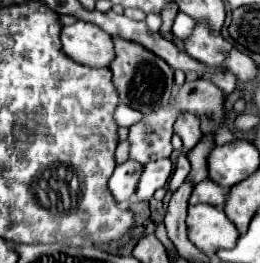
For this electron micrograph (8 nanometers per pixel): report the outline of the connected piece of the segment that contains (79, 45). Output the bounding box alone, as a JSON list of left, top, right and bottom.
[61,19,115,67]

